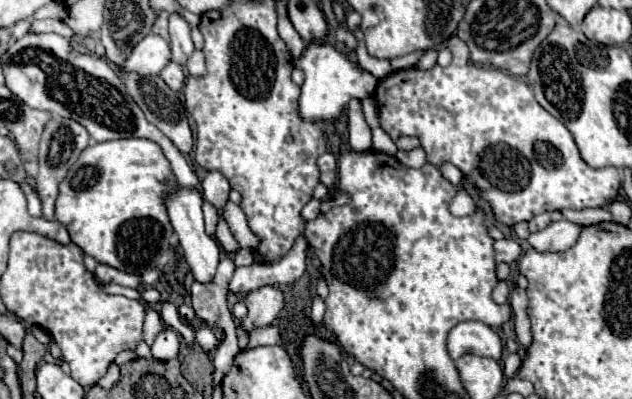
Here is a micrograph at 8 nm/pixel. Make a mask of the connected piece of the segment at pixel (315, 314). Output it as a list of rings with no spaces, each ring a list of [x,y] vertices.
[[[315,296],[311,308],[311,319],[315,325],[319,325],[323,321],[323,313],[325,313],[325,302],[319,296]]]

